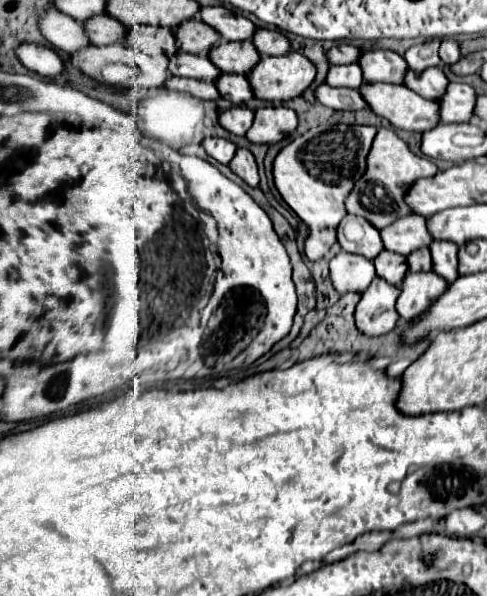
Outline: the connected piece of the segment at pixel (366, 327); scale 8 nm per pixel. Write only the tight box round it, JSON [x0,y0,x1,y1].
[356,278,400,336]

